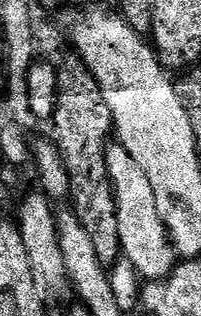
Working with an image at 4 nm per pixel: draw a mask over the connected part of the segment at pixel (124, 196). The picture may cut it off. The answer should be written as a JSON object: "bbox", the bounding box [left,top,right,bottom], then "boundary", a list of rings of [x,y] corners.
{"bbox":[104,142,178,281],"boundary":[[[118,142],[109,143],[104,152],[106,158],[106,170],[108,180],[112,184],[112,192],[116,195],[116,218],[118,220],[118,238],[120,239],[120,251],[123,259],[134,266],[137,276],[145,281],[162,280],[171,274],[172,269],[178,263],[178,257],[172,251],[172,243],[168,241],[168,231],[164,229],[164,224],[158,218],[158,208],[154,206],[154,190],[150,190],[150,180],[146,178],[146,173],[142,171],[142,166],[130,158],[130,154]]]}

